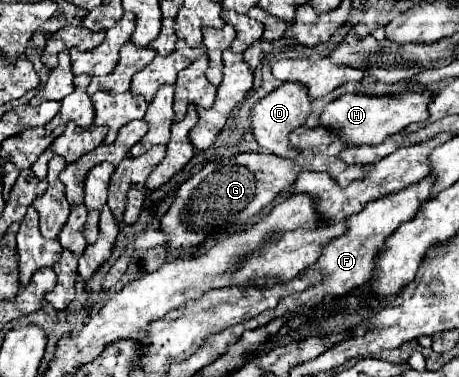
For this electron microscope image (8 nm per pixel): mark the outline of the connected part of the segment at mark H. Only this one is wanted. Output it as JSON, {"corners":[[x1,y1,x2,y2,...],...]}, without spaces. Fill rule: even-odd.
{"corners":[[406,91,394,95,360,95,360,93,344,93,336,101,332,101,322,113,322,125,344,135,344,141,354,145,378,145,386,137,392,137,404,131,412,123,426,121,428,103,436,97,436,91]]}

